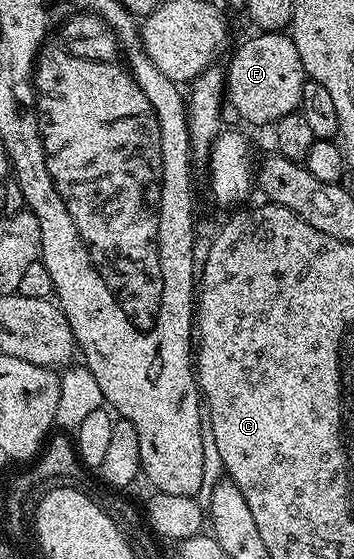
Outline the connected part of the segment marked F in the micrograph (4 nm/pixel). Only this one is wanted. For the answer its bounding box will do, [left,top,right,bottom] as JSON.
[225,33,305,125]

